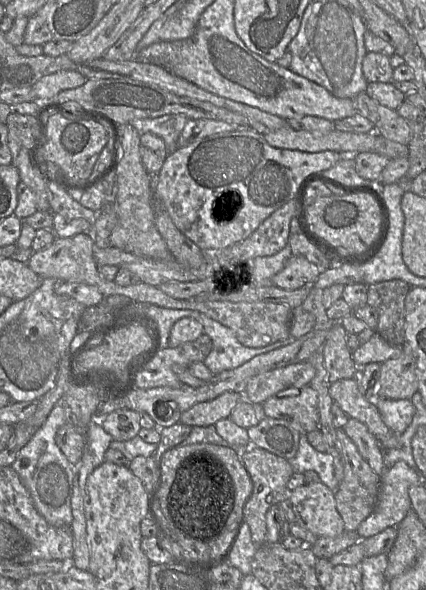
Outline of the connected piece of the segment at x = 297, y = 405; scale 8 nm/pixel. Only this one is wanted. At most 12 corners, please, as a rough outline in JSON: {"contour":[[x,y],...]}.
{"contour":[[310,386],[262,403],[266,417],[301,433],[319,428],[318,395]]}

